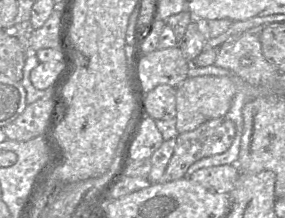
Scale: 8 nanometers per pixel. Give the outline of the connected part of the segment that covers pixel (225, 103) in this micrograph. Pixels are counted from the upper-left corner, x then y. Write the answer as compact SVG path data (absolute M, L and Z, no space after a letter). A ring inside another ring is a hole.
M228 76L187 77L176 87L176 129L179 134L189 132L215 118L225 117L236 94L236 84Z

